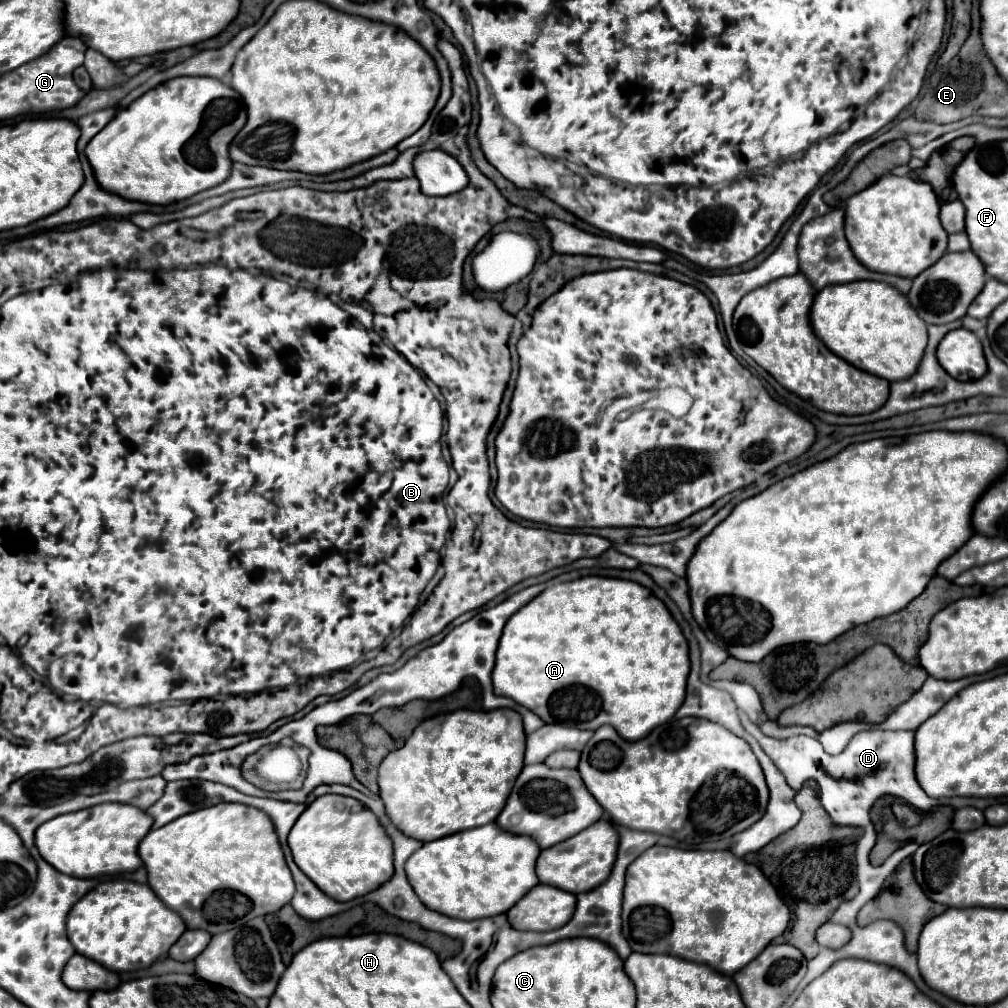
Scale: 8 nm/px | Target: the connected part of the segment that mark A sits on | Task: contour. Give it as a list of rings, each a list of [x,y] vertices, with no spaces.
[[[582,577],[548,587],[508,619],[496,651],[492,683],[496,695],[514,699],[544,723],[590,731],[612,725],[620,737],[636,741],[674,717],[684,701],[688,669],[688,643],[666,605],[650,589],[624,579]]]

